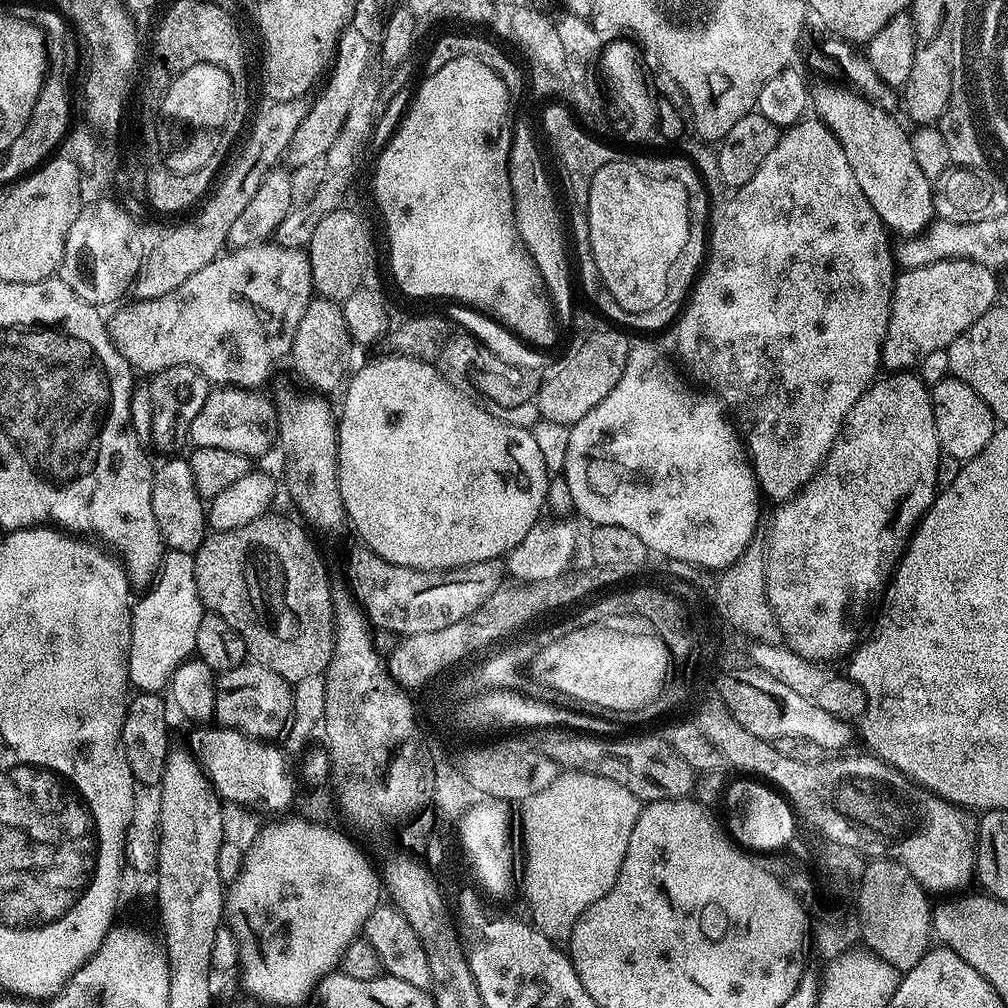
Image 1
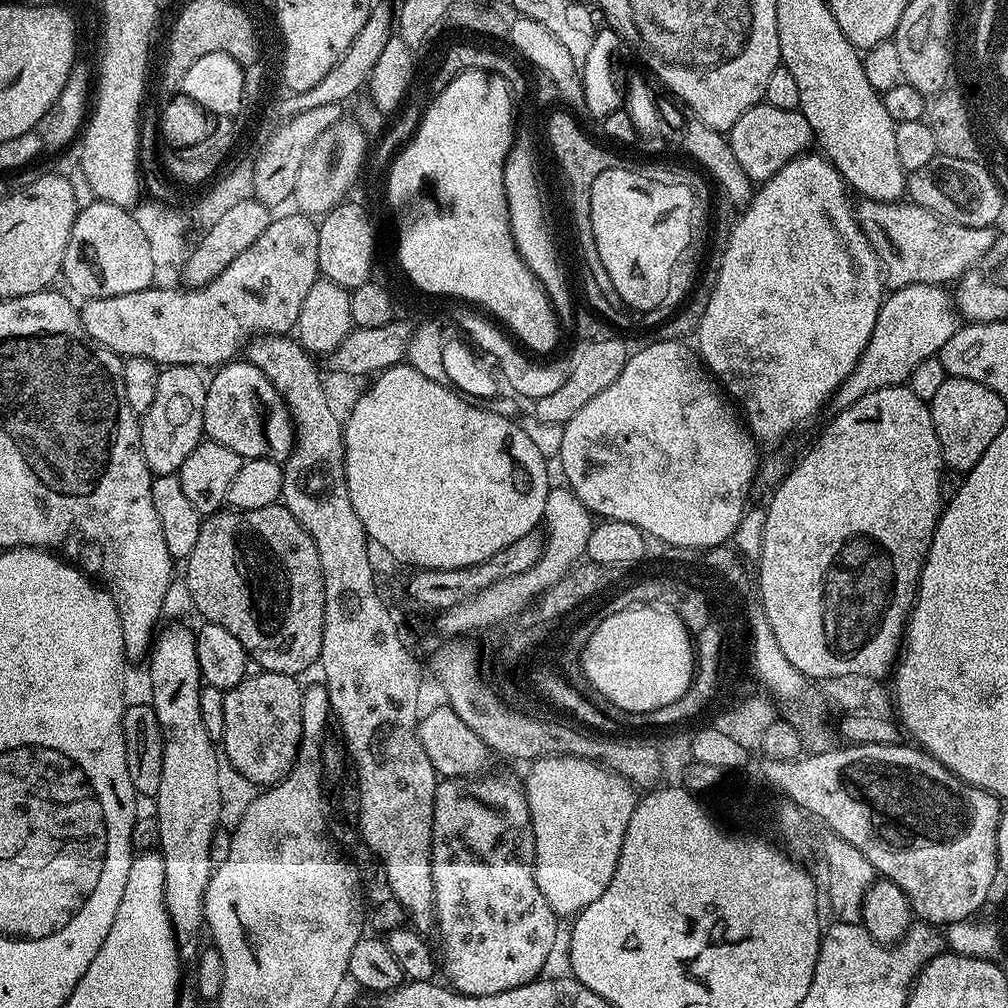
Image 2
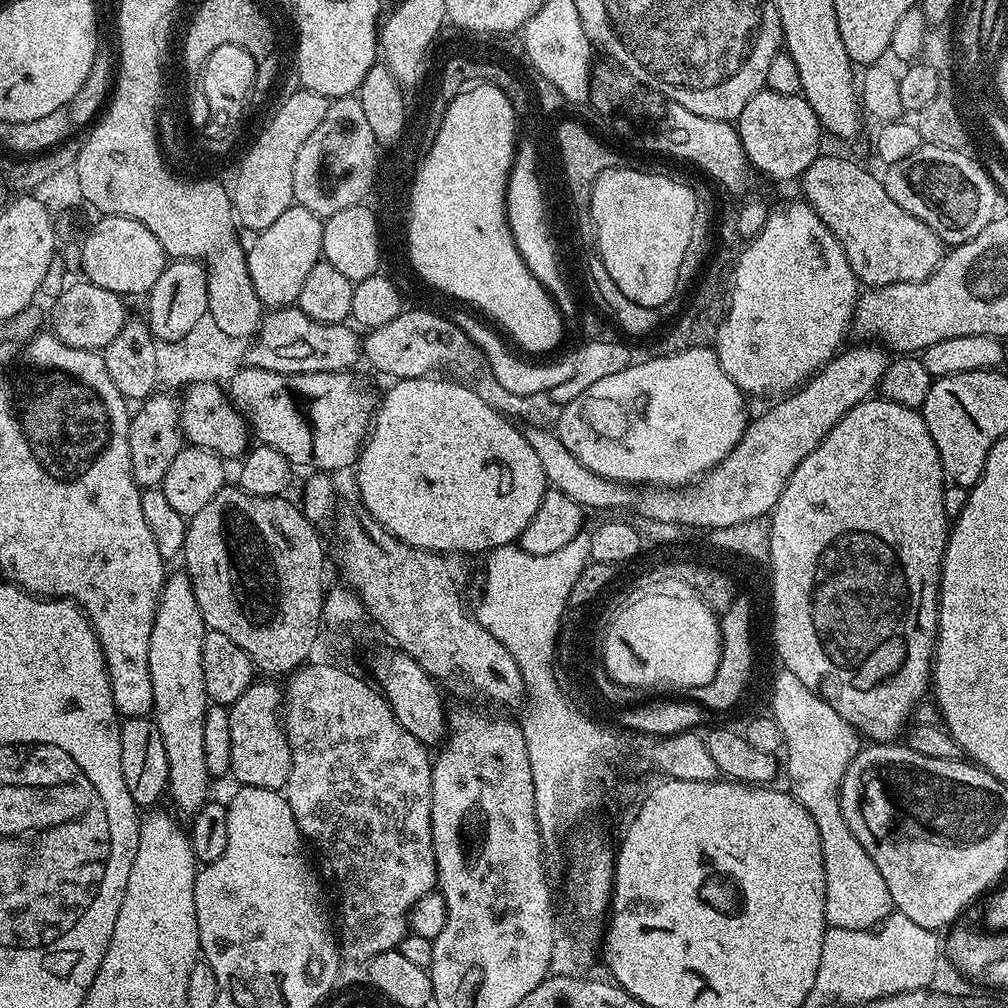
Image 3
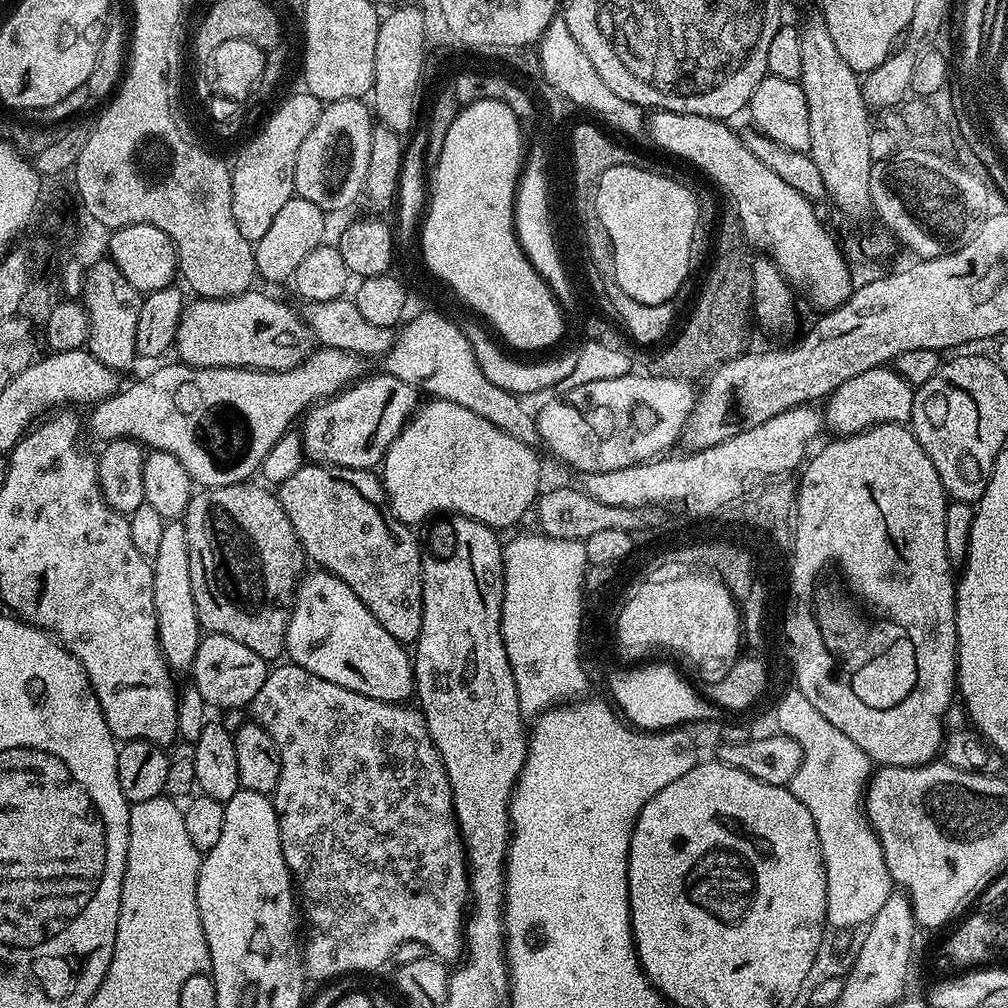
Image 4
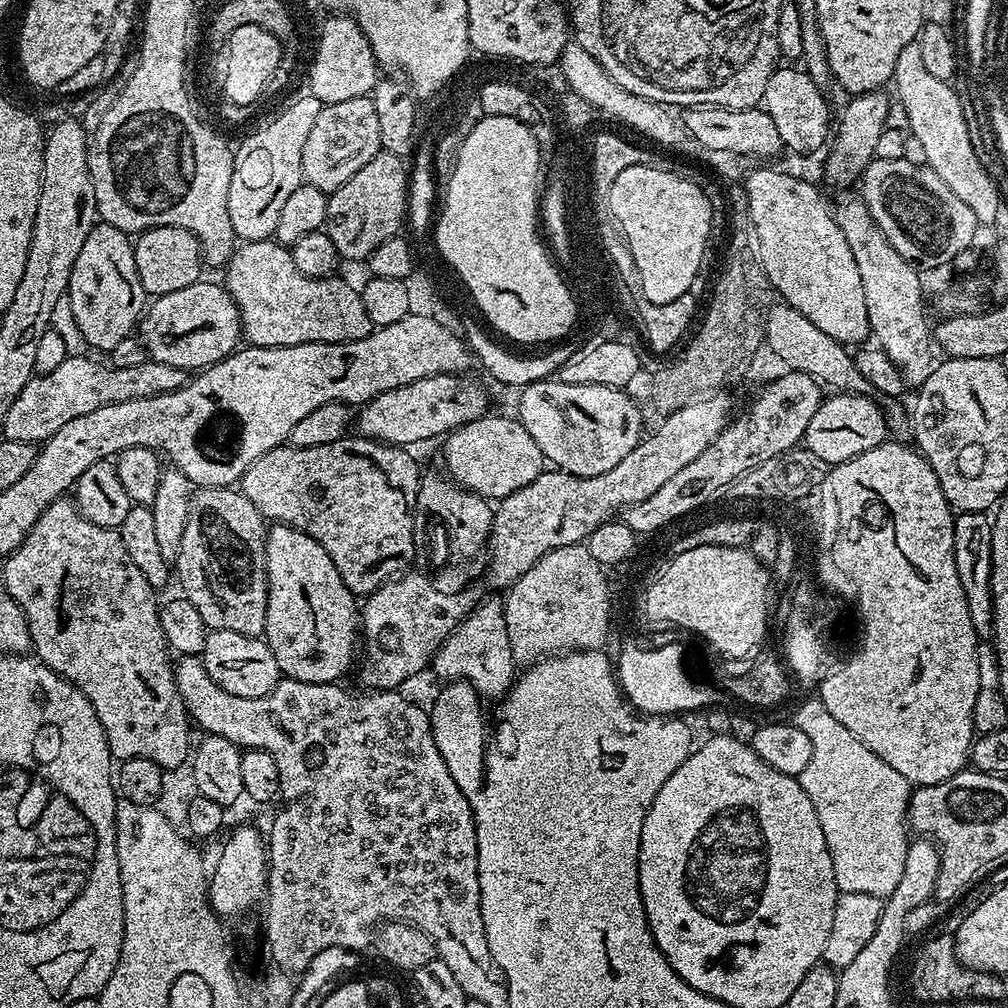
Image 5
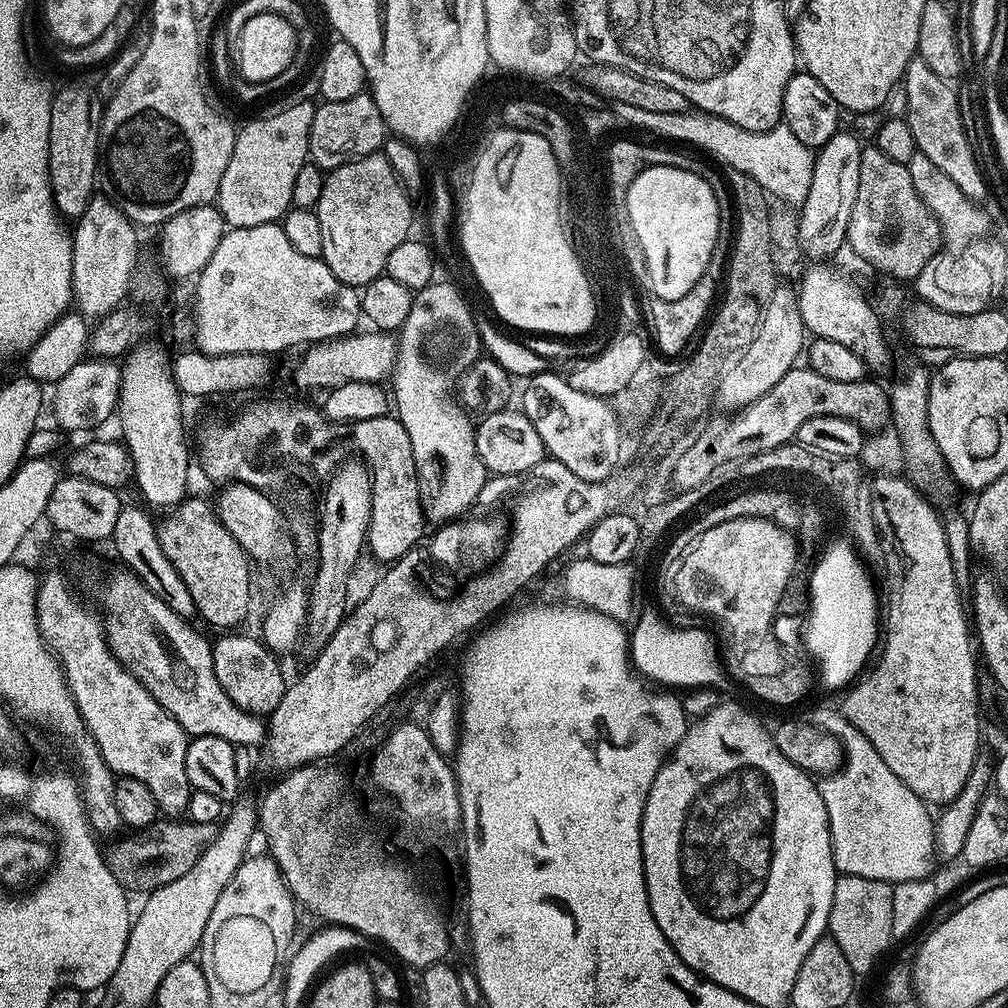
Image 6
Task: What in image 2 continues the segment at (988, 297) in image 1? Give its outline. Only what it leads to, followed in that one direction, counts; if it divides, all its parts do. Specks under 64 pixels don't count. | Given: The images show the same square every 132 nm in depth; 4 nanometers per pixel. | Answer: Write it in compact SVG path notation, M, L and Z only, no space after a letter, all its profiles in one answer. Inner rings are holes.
M911 284L905 288L891 289L880 304L878 318L874 322L874 334L870 334L870 342L866 342L866 350L862 350L854 370L836 391L835 407L837 409L847 408L849 404L853 404L858 398L862 398L874 390L894 388L911 381L914 366L933 359L940 353L942 346L946 346L946 342L950 342L950 338L956 332L957 327L958 313L947 287L938 284Z

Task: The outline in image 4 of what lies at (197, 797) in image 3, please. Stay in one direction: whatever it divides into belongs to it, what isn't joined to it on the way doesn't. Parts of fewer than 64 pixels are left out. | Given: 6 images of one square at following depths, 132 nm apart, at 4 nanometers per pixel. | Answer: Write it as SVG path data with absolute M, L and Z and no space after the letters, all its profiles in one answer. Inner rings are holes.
M183 519L165 523L158 554L154 558L152 577L160 649L173 673L187 673L196 657L202 629L194 602L194 590L190 586L190 542L186 538Z

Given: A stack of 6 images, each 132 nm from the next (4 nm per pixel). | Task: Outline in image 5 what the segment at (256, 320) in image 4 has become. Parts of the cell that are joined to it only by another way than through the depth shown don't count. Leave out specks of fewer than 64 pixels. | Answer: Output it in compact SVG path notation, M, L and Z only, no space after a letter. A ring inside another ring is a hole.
M201 278L190 286L182 286L182 290L174 290L165 296L155 297L147 305L138 325L138 336L144 347L148 349L151 359L166 362L166 366L178 366L185 370L203 370L220 360L225 360L228 355L236 351L242 340L240 311L223 283L215 284L212 280Z

